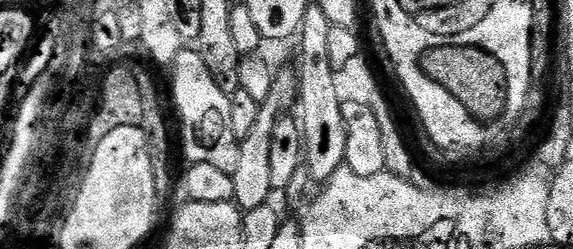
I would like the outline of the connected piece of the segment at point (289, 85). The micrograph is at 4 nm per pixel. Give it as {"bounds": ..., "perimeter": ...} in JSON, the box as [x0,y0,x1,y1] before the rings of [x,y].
{"bounds":[231,71,298,210],"perimeter":[[[277,71],[274,86],[270,86],[270,98],[266,98],[258,110],[258,119],[254,121],[254,130],[250,130],[250,134],[246,134],[246,138],[240,141],[238,170],[231,173],[236,195],[235,203],[241,209],[247,210],[254,206],[267,204],[271,197],[268,195],[273,195],[274,189],[270,182],[270,138],[274,134],[274,126],[280,121],[281,116],[295,105],[297,87],[298,76],[295,71]]]}

